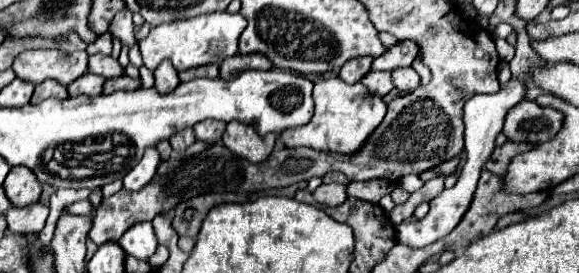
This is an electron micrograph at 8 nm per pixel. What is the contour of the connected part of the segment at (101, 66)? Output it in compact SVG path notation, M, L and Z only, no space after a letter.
M93 54L89 56L89 72L99 74L103 78L117 78L123 74L121 64L111 58L111 56L103 56L103 54Z

